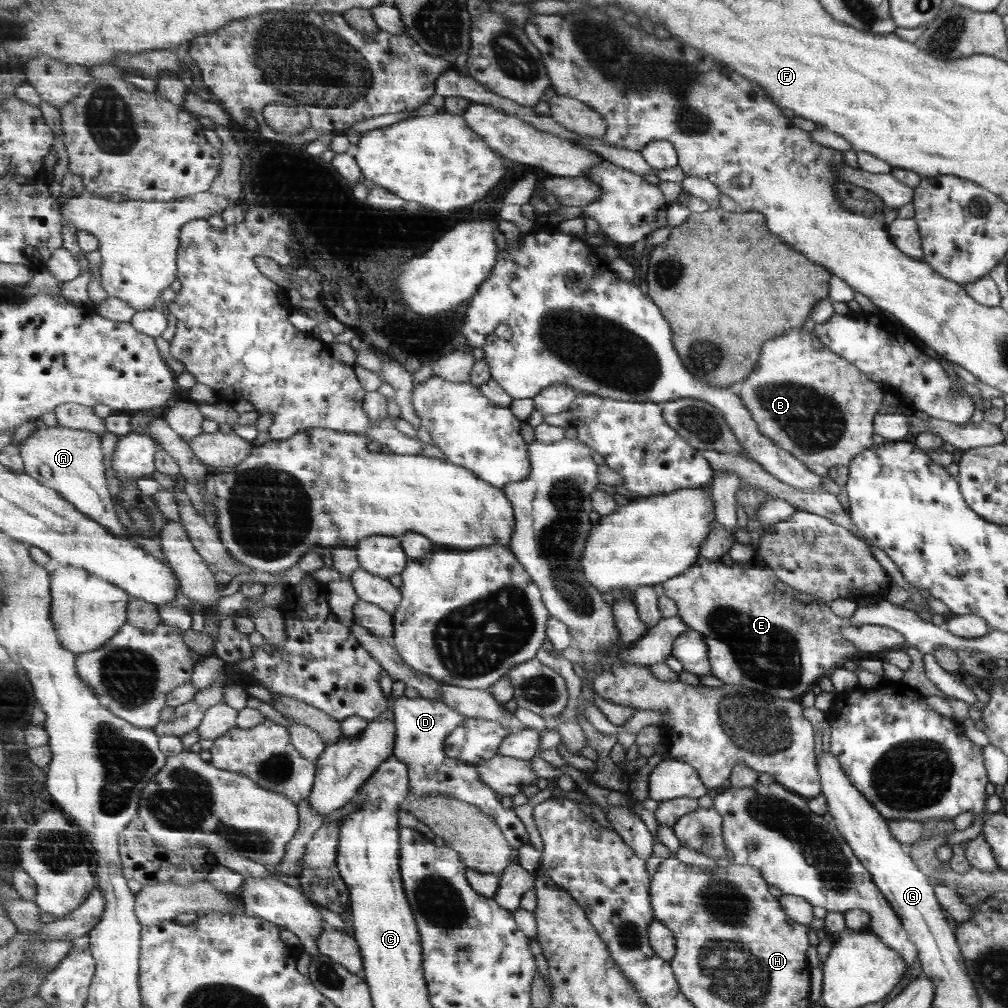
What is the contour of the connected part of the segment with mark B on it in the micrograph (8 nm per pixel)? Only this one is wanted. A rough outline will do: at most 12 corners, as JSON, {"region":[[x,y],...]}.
{"region":[[803,329],[765,342],[739,396],[812,469],[874,445],[883,400]]}

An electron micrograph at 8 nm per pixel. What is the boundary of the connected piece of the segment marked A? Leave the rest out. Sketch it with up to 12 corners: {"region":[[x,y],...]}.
{"region":[[38,425],[25,473],[125,537],[103,435]]}

